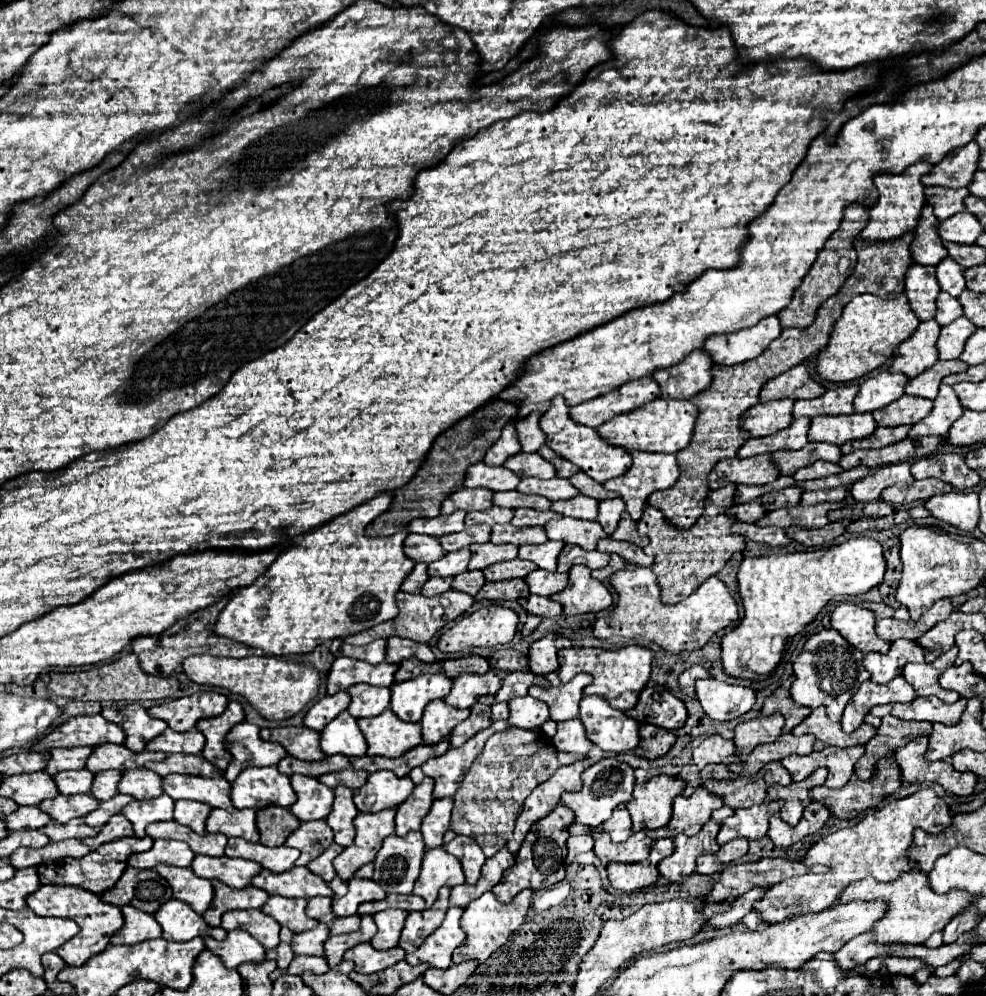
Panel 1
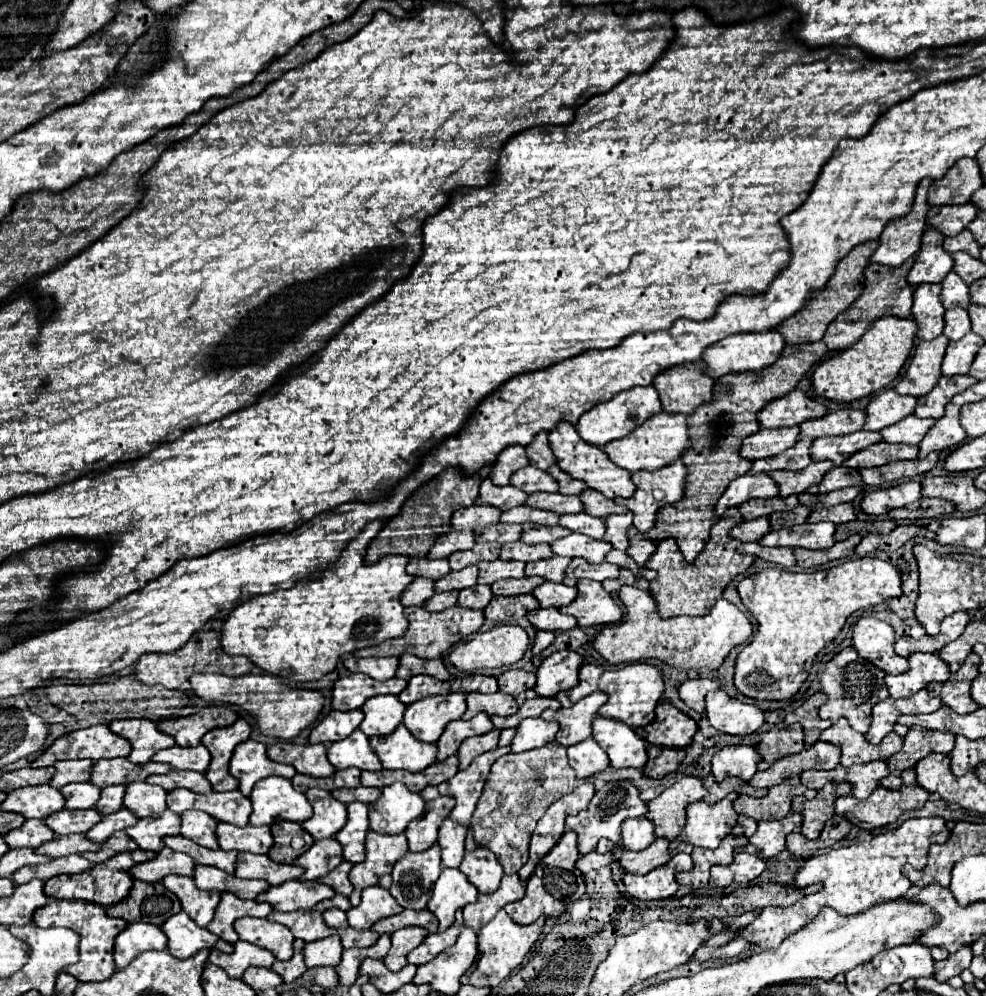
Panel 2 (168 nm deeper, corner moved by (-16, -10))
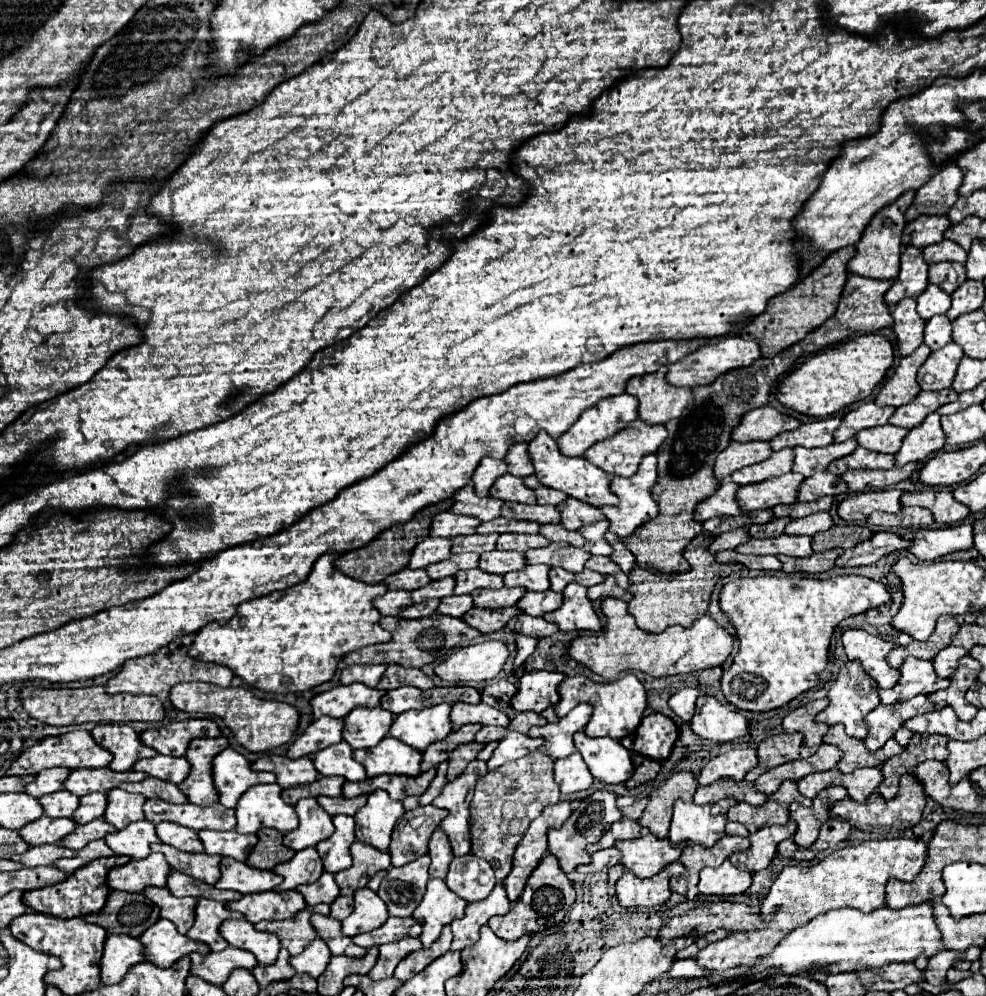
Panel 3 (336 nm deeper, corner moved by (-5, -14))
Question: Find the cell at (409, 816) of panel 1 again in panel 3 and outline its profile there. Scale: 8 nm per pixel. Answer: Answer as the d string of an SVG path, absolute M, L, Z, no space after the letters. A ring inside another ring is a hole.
M433 804L405 812L405 816L397 822L397 828L393 830L391 836L391 846L389 846L391 864L403 866L415 860L417 856L425 854L433 830L441 824L445 816L447 812Z

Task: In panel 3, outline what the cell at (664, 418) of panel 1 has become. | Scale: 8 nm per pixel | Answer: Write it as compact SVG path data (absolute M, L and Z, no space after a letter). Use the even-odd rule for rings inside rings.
M637 418L637 420L633 420L625 430L621 430L619 434L607 438L607 440L597 442L597 444L595 444L593 448L589 448L583 456L585 456L591 464L599 466L601 470L605 470L605 472L611 474L611 476L625 476L625 478L629 478L629 476L633 476L633 472L637 472L637 468L639 468L643 456L655 454L655 452L659 450L661 442L665 442L665 438L667 438L667 428L665 428L663 424L655 424L655 426L653 426L653 424L647 424L647 422L643 422L641 418Z

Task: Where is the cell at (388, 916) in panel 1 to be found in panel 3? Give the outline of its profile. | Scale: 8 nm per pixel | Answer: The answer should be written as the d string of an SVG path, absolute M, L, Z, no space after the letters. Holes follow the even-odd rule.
M401 938L389 944L381 944L379 946L379 960L377 964L371 968L369 978L373 980L383 980L383 978L391 978L395 966L411 952L423 948L419 938Z

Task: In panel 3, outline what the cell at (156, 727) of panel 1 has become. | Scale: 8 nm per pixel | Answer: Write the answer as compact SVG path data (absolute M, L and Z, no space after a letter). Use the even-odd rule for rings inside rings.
M97 724L91 732L97 744L113 754L113 762L109 768L115 772L131 770L133 764L141 758L141 738L127 724Z

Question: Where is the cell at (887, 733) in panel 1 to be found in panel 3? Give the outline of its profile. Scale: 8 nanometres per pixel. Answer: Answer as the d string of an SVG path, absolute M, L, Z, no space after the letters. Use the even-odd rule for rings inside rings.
M913 734L909 744L903 748L903 752L889 758L883 764L881 772L883 772L885 780L879 784L877 792L883 798L893 798L893 794L897 794L897 792L893 792L893 788L899 786L899 778L903 774L913 772L913 768L919 762L945 760L949 756L947 742L949 742L949 738L941 736L941 734Z

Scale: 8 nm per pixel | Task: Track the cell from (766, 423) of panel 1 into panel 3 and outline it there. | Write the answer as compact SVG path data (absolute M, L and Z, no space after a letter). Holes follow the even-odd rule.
M731 442L729 448L725 448L715 462L715 476L719 480L731 476L735 470L745 468L749 464L763 462L773 452L771 442Z

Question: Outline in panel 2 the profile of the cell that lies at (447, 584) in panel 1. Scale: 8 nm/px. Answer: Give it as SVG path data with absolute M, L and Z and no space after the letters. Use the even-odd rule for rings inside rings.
M456 590L444 592L444 594L434 594L434 596L426 602L424 608L426 608L428 612L442 612L442 610L454 606L454 604L456 604L456 598L458 598L458 592L456 592Z

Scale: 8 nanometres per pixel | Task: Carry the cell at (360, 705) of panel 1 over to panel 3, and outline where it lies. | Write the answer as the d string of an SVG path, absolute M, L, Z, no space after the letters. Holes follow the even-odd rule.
M353 708L345 718L343 740L351 748L373 748L387 736L393 722L393 714L385 708Z

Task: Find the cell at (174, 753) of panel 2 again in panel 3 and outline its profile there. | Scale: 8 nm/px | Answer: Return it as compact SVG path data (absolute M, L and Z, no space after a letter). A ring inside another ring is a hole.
M157 754L153 758L141 758L133 770L145 772L149 776L161 778L161 780L169 780L175 784L181 784L187 776L189 776L189 760L181 758L173 758L173 756L165 756L165 754Z

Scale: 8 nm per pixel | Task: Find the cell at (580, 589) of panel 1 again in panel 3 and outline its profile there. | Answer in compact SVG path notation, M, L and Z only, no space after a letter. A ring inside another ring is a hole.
M567 584L563 590L563 606L543 616L551 620L561 630L595 630L603 628L599 616L593 610L591 600L587 598L587 588L581 584Z

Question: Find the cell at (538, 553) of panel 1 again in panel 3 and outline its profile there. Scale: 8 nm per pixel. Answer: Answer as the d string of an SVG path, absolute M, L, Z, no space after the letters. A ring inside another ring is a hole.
M537 564L537 566L525 566L523 570L505 574L505 586L523 586L533 592L545 592L549 590L549 566Z

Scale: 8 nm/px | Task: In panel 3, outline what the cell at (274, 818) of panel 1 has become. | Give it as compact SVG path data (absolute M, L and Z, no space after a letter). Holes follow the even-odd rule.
M261 828L257 832L257 838L259 842L247 858L247 864L253 868L273 870L277 864L287 862L295 856L295 852L283 844L283 834L279 830Z

